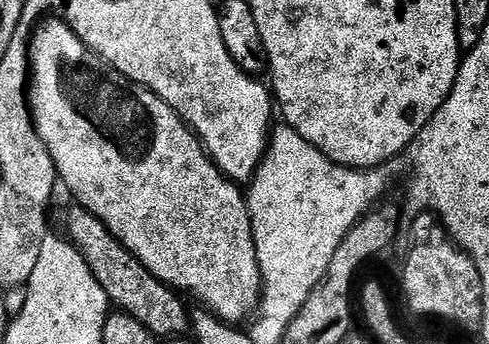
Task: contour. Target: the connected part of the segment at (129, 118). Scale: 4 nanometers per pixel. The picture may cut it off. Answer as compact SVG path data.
M48 19L43 22L41 26L42 31L33 38L31 47L30 47L30 108L32 111L32 122L36 125L36 130L38 135L42 139L42 143L46 143L46 147L50 151L50 159L54 159L54 167L56 168L56 175L61 186L64 185L69 189L70 192L76 196L75 204L79 208L88 210L89 213L93 213L94 216L100 220L111 233L113 233L125 247L135 255L137 259L143 263L143 265L156 276L158 280L162 283L166 283L172 289L179 291L181 294L193 297L194 300L200 301L199 303L203 308L207 309L208 312L212 313L216 317L220 317L223 321L229 323L244 323L240 321L247 322L249 318L255 314L256 310L260 307L260 290L262 288L260 283L260 268L258 267L258 251L254 247L254 235L252 234L252 220L250 219L250 211L248 210L248 198L246 196L245 190L241 188L237 182L230 180L229 177L224 176L224 172L217 167L212 162L212 156L204 150L204 144L201 143L200 138L197 137L194 130L186 124L180 116L176 114L176 109L170 107L170 103L166 103L162 98L159 97L156 93L152 93L145 85L135 85L133 81L128 80L126 77L122 77L120 72L117 69L112 68L112 66L107 65L101 57L96 56L95 53L89 49L85 41L80 38L75 30L72 29L72 26L68 24L67 20L60 19L60 21L52 21L56 19Z

